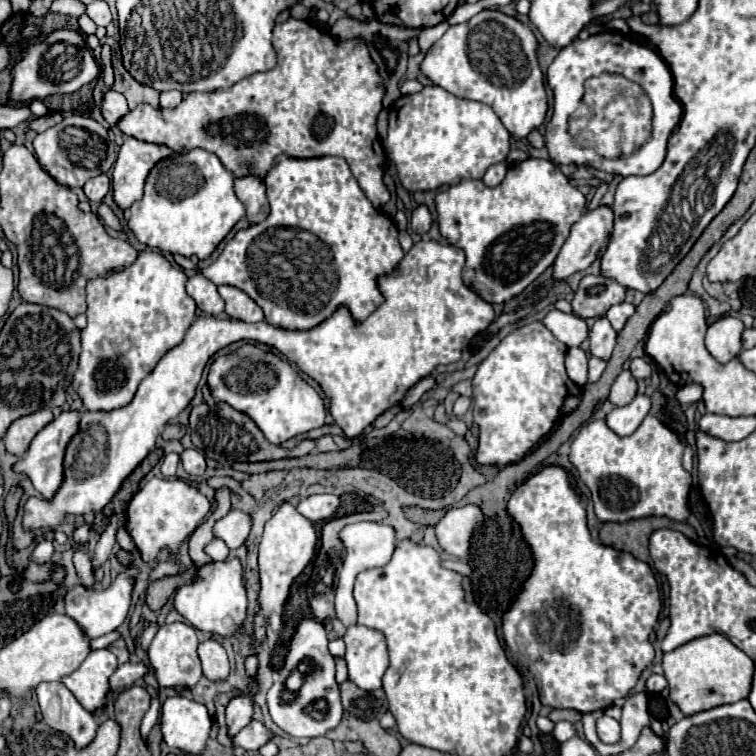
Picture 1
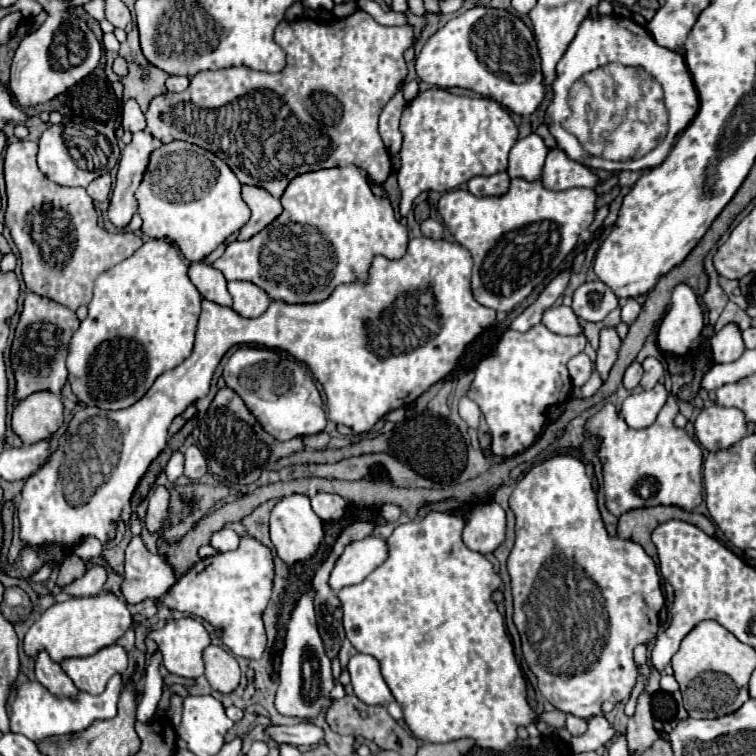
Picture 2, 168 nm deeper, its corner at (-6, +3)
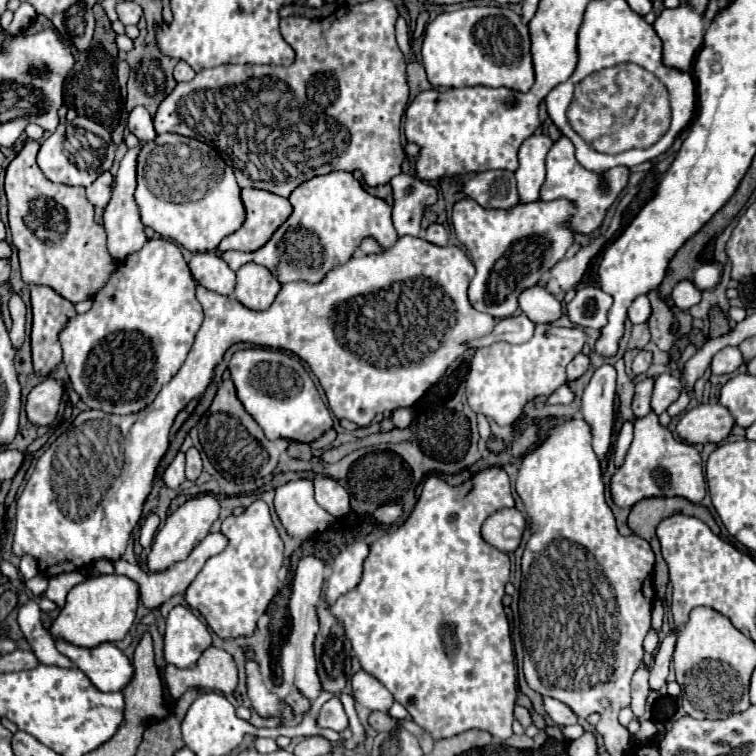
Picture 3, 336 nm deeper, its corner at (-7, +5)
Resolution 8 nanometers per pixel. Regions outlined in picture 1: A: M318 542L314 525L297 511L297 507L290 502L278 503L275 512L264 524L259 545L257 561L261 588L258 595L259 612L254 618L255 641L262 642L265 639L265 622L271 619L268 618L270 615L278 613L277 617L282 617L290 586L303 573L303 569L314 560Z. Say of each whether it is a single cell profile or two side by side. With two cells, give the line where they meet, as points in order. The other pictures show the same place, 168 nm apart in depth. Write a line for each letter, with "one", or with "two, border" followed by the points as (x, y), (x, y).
A: one

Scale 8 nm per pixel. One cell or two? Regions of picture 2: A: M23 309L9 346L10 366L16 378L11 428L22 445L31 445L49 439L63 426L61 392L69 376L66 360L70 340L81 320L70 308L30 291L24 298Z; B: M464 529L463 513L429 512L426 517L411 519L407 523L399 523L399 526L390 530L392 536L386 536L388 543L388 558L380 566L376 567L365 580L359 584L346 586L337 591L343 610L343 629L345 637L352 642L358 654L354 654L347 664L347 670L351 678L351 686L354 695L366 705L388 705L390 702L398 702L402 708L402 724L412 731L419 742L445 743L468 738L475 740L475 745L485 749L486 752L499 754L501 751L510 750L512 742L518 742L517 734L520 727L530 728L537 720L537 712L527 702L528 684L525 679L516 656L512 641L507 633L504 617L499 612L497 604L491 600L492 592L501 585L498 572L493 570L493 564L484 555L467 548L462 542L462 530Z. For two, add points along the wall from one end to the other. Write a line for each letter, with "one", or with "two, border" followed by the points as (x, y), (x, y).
A: two, border (60, 395), (50, 391), (37, 391), (22, 399), (15, 407)
B: two, border (358, 652), (369, 653), (378, 660), (381, 676), (395, 700)

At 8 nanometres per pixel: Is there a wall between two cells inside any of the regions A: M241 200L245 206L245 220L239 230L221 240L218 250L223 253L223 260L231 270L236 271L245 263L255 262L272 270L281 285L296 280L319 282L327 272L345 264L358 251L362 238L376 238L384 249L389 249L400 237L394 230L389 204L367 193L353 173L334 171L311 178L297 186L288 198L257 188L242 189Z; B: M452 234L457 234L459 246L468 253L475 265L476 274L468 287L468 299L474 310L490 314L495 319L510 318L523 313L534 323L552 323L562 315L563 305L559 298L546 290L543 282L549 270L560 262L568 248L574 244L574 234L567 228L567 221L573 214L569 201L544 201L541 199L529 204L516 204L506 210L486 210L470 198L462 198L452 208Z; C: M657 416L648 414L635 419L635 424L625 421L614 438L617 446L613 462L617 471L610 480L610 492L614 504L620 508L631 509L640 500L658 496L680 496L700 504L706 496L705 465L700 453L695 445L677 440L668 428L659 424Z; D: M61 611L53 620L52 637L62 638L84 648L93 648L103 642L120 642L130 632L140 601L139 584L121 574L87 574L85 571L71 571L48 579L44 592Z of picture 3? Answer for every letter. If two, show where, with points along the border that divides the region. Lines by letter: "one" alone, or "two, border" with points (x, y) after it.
A: two, border (288, 198), (292, 205), (291, 213), (261, 247), (255, 251), (231, 249), (223, 253)
B: two, border (542, 284), (535, 283), (526, 287), (517, 296), (517, 308), (519, 311)
C: two, border (634, 424), (631, 443), (618, 469)
D: two, border (87, 574), (84, 580), (77, 583), (67, 593), (62, 609)

